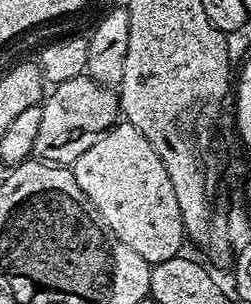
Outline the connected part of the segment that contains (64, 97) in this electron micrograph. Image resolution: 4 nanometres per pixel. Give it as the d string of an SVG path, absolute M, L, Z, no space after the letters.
M85 74L55 85L42 101L42 122L38 122L38 138L34 138L34 153L49 164L71 166L96 137L107 132L118 120L118 96L111 87L100 84Z

